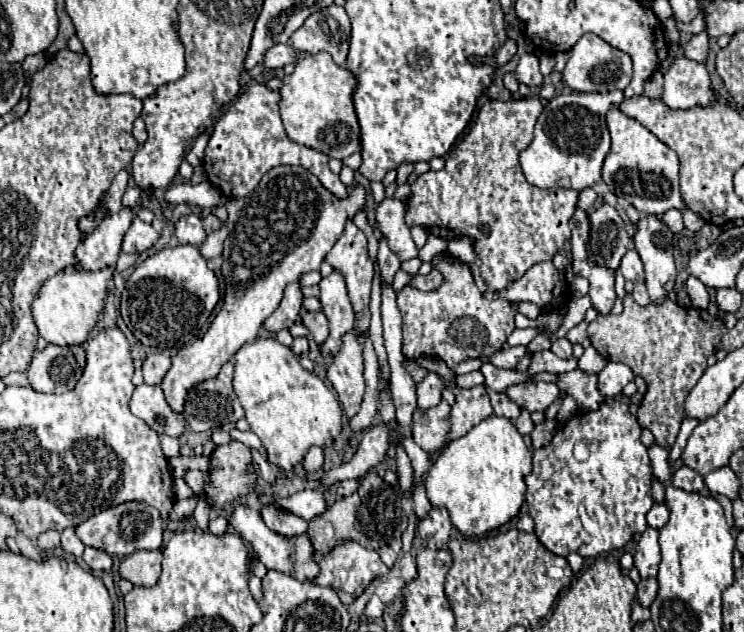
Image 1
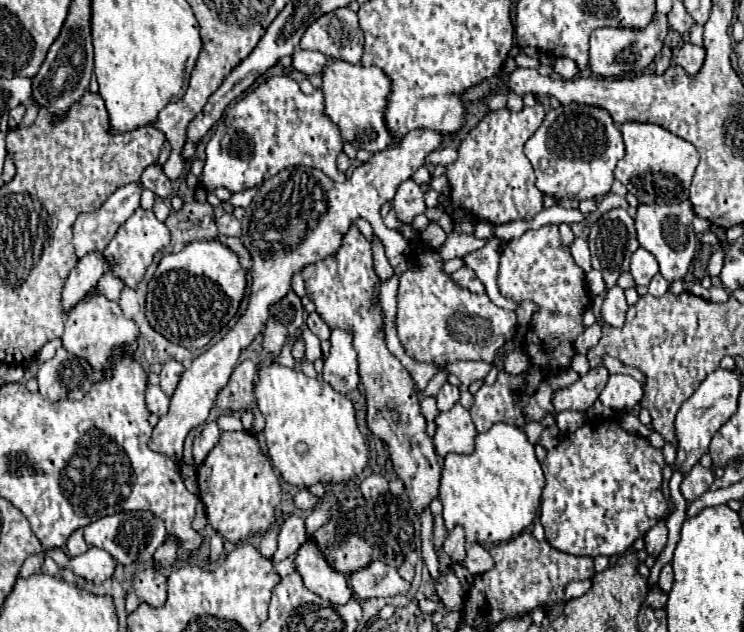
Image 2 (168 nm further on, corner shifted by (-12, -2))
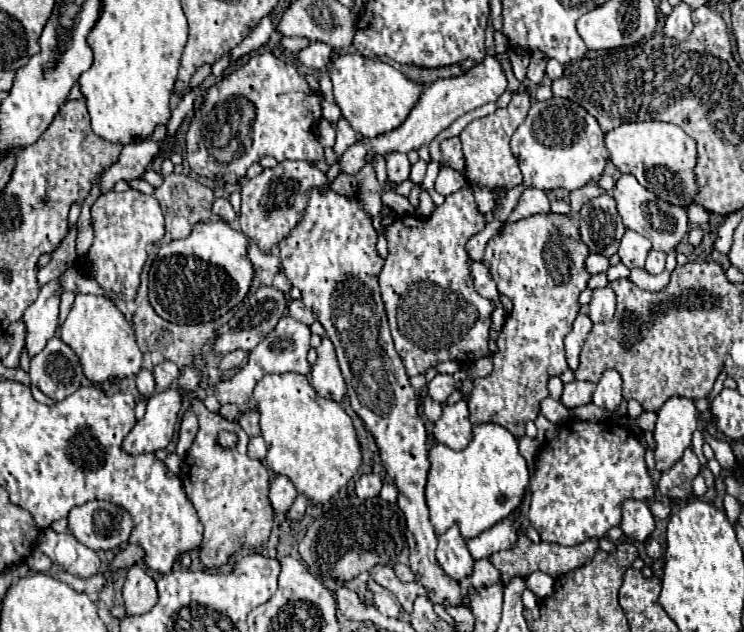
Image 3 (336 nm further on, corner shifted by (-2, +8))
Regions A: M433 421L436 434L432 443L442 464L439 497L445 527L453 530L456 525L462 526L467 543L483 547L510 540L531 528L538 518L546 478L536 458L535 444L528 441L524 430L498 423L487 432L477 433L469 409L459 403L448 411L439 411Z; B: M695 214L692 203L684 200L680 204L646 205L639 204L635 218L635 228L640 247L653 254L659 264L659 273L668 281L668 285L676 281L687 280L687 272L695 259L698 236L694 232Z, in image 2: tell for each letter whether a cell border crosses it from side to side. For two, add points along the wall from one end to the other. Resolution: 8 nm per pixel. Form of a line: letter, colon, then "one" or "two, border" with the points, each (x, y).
A: two, border (477, 433), (474, 437), (473, 449), (469, 453), (451, 452), (441, 460)
B: one

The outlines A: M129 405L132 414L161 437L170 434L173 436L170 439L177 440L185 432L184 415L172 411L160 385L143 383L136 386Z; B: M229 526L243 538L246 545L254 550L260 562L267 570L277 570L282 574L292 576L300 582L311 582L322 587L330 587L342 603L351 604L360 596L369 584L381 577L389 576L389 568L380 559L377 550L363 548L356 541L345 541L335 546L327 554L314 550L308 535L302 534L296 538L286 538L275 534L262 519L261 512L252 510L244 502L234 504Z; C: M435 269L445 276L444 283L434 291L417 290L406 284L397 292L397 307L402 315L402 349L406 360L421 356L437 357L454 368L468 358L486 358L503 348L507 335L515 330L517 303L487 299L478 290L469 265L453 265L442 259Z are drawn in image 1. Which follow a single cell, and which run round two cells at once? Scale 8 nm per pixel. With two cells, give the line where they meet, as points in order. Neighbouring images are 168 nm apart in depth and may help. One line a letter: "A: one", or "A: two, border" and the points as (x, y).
A: one
B: two, border (315, 551), (312, 557), (319, 566), (319, 574), (312, 580)
C: one

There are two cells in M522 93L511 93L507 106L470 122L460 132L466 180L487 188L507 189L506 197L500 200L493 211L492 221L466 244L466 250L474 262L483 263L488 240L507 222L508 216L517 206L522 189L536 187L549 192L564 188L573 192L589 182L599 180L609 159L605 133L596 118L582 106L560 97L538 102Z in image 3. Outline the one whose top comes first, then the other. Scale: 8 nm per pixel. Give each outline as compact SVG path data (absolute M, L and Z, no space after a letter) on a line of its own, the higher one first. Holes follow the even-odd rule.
M523 91L517 93L511 93L510 103L504 108L497 108L493 114L488 116L483 116L483 118L476 119L473 122L470 122L464 130L460 132L460 141L462 151L465 157L466 164L466 180L473 182L474 184L479 184L487 188L497 188L503 187L507 191L514 189L516 185L519 185L523 182L522 171L519 168L518 160L516 156L511 152L510 141L514 131L518 129L518 126L522 124L522 121L527 116L527 112L530 110L532 103L532 96L528 98L526 94L522 94Z
M553 97L545 102L532 100L526 118L512 135L510 148L518 160L523 182L507 191L506 197L495 207L492 221L487 223L484 230L472 236L466 244L466 250L474 262L483 263L484 249L488 240L507 222L508 216L517 206L522 189L536 187L549 192L564 188L573 192L589 182L599 180L609 159L605 133L602 132L596 118L588 114L582 106L560 97Z

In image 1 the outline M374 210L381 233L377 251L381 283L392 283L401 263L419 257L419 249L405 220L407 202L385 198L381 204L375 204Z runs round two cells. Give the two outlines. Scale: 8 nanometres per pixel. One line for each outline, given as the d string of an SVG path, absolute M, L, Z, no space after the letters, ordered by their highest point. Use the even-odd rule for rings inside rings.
M385 198L381 204L375 204L374 210L381 235L387 238L390 250L398 256L401 263L419 257L419 249L412 239L411 227L405 220L407 202Z
M384 235L378 240L377 262L381 271L381 283L392 283L394 275L401 267L401 260L390 250Z

